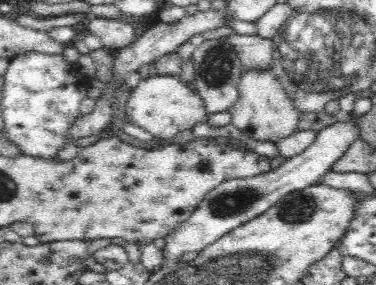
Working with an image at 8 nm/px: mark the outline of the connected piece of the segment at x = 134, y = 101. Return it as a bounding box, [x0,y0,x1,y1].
[125,75,207,140]

